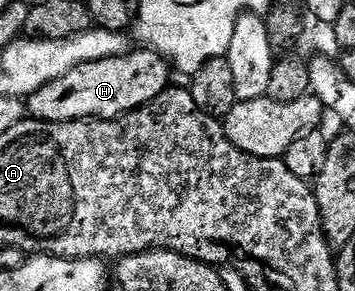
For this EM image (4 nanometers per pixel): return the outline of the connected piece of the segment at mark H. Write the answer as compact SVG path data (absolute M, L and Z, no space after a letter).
M132 50L124 56L76 66L76 70L64 74L64 78L56 78L56 82L45 84L25 97L27 113L33 119L44 120L47 124L73 120L116 120L119 116L126 116L151 104L171 87L172 65L158 52L138 51L142 52Z

